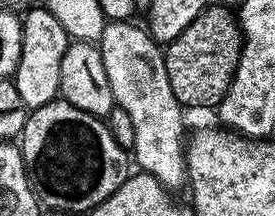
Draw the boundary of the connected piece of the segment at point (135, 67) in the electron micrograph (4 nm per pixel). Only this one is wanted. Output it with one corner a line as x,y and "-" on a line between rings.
111,20
104,26
103,34
99,38
97,45
98,49
102,51
102,57
104,58
104,70
108,74
108,86
112,86
112,94
114,95
114,102
117,107
120,107
132,117
132,127
136,129
136,142
132,149
133,159
136,161
137,167
143,172
147,172
149,176
155,176
164,187
177,190
178,187
187,183
188,177
186,174
186,146
187,141
182,140
182,115
184,115
184,109
182,105
178,104
176,95
172,92
171,83
168,80
168,71
165,70
165,58
163,56
163,49
160,47
157,40
150,35
149,31
145,27
142,28
138,24
134,24
130,20

